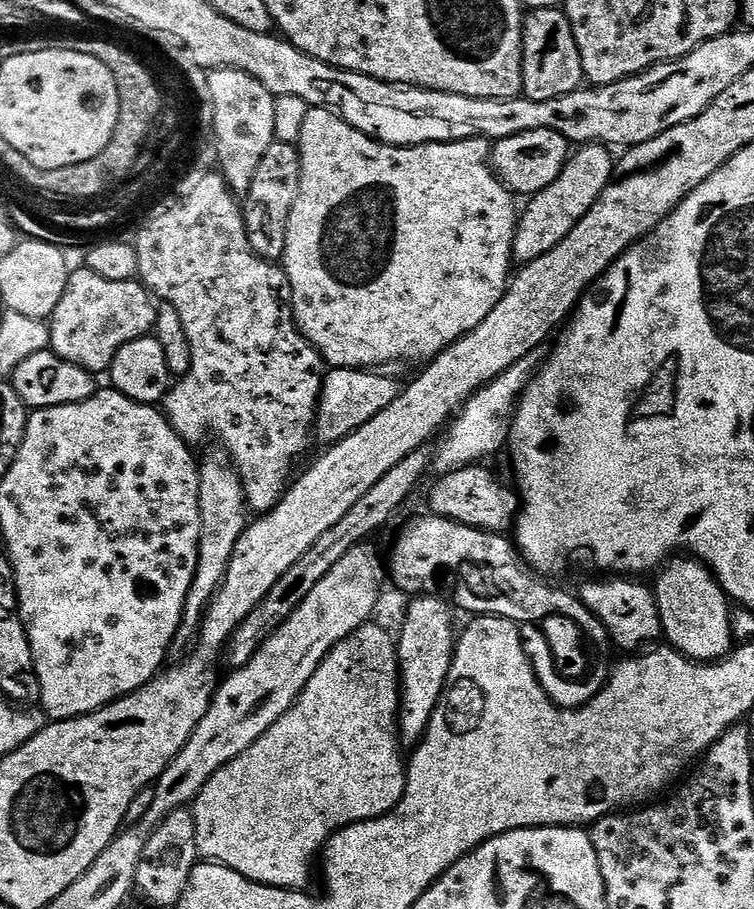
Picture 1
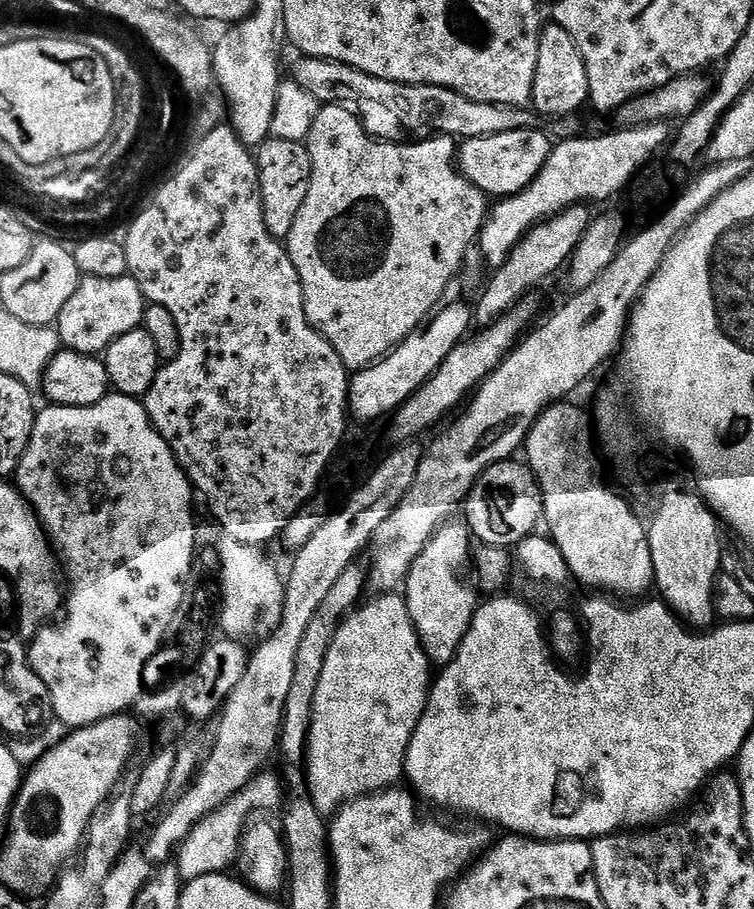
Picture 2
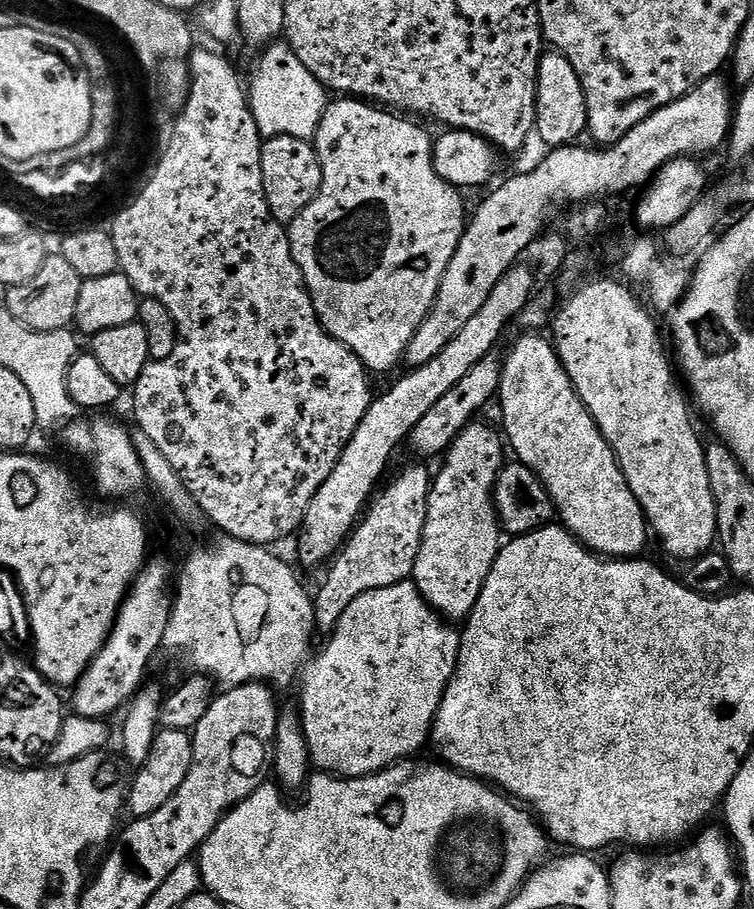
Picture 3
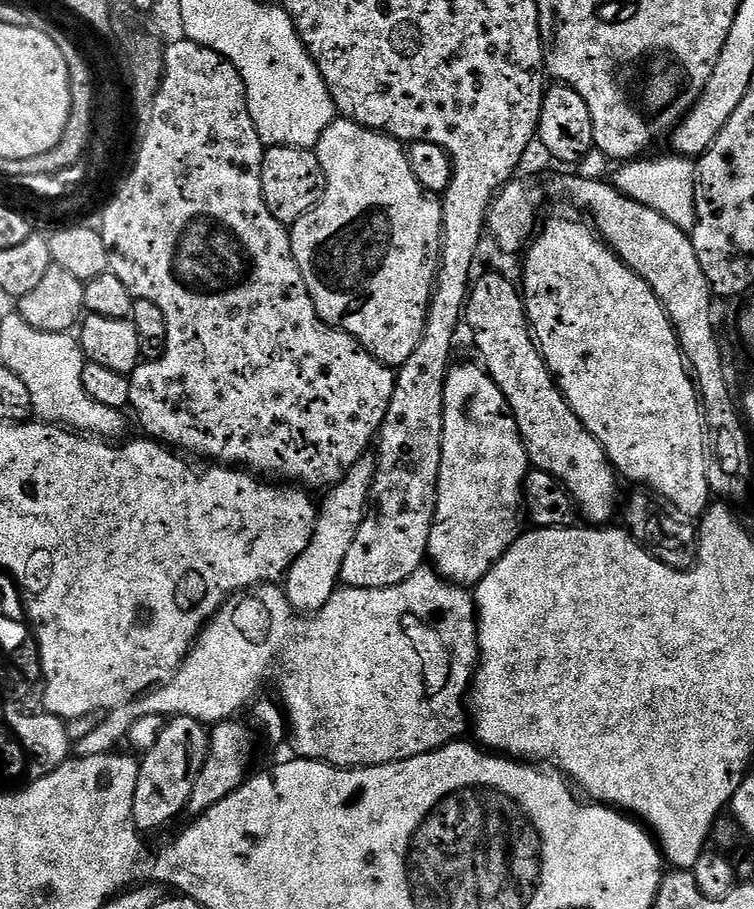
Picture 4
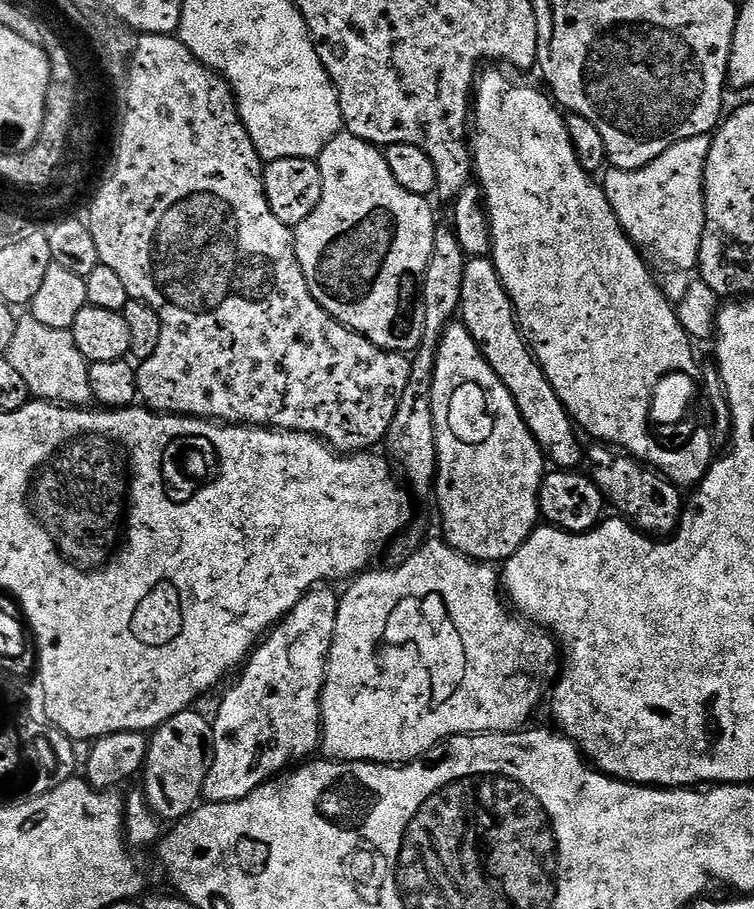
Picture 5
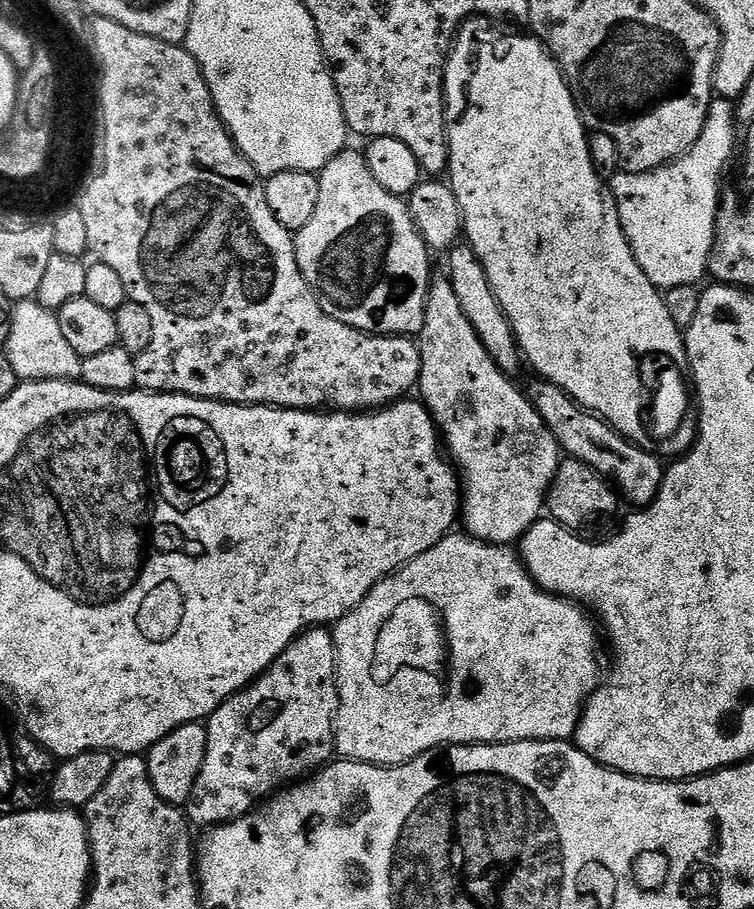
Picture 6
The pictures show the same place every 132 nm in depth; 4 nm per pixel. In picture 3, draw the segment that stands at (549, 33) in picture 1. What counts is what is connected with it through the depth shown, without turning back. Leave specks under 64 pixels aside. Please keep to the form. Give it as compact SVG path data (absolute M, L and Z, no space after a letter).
M548 50L540 57L538 78L536 79L536 126L535 135L548 144L549 149L572 146L581 135L585 135L588 126L586 94L578 78L578 70L570 66L564 55L555 50Z

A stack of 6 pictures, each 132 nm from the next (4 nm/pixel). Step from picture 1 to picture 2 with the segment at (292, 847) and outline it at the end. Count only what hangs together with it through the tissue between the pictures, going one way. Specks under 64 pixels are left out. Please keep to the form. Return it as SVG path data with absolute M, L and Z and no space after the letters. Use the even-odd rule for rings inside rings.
M380 594L372 599L376 600L361 603L345 619L338 633L342 644L344 640L344 668L324 668L318 694L314 694L306 771L308 792L322 814L336 814L360 797L401 783L410 738L422 718L434 683L434 665L410 622L403 595ZM260 778L253 780L237 796L230 798L221 808L214 810L206 818L202 818L202 822L198 822L198 826L194 826L194 830L183 840L174 856L174 865L180 871L181 880L187 882L206 874L227 873L231 869L228 867L237 863L244 830L253 819L252 811L264 804L262 781L263 779Z

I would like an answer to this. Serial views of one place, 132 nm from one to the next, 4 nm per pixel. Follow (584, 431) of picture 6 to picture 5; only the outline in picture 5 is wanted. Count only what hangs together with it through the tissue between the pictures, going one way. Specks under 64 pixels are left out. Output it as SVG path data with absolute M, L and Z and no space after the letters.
M592 446L596 448L587 449L586 452L586 468L590 473L592 481L598 486L600 493L604 495L605 501L609 505L612 504L617 508L621 517L627 518L635 527L639 528L645 534L671 534L676 531L680 514L684 510L686 503L685 497L682 495L681 489L669 477L660 475L655 468L647 463L641 462L635 456L627 454L616 454L620 456L612 456L613 449L608 446Z

